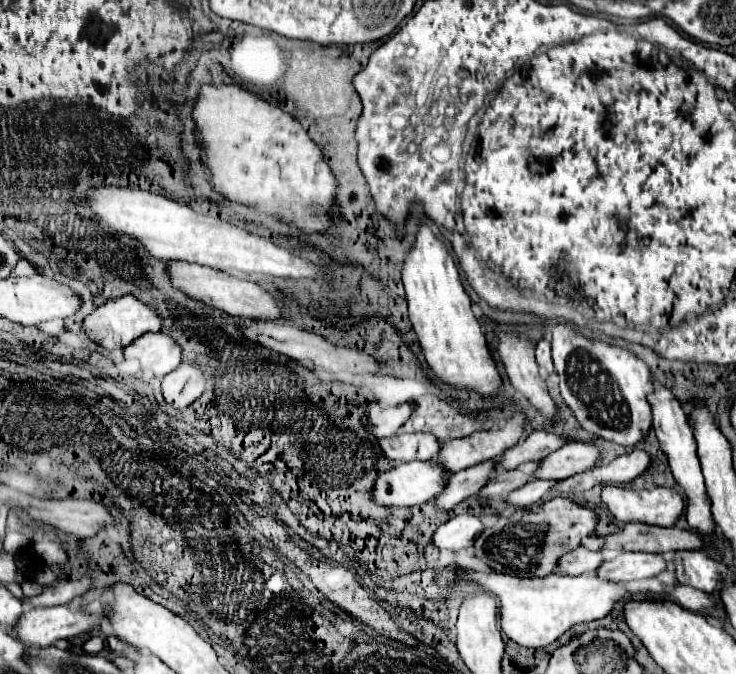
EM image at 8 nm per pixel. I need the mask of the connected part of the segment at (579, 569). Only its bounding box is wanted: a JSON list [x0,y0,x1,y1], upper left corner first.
[558,547,604,575]

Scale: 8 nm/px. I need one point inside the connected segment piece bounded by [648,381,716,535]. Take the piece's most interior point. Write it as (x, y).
(674, 433)

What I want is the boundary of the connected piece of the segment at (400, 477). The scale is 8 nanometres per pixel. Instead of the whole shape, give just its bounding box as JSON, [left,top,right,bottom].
[372,459,448,507]

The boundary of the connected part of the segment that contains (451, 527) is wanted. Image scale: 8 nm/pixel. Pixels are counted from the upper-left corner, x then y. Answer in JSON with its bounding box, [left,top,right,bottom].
[434,515,484,551]

